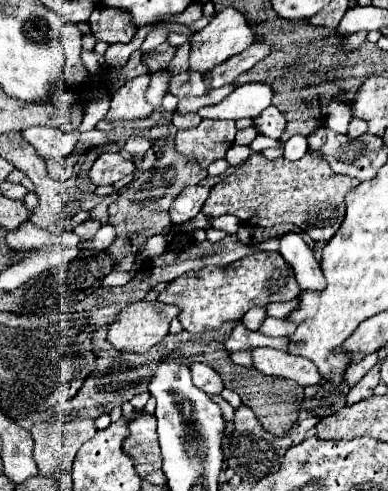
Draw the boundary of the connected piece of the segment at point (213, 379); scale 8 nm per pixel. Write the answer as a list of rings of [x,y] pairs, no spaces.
[[[192,363],[192,365],[190,365],[190,371],[192,371],[192,381],[194,381],[194,385],[196,385],[198,389],[206,391],[208,395],[220,395],[220,391],[224,389],[220,375],[218,375],[212,367],[208,367],[208,365],[204,365],[204,363]]]

